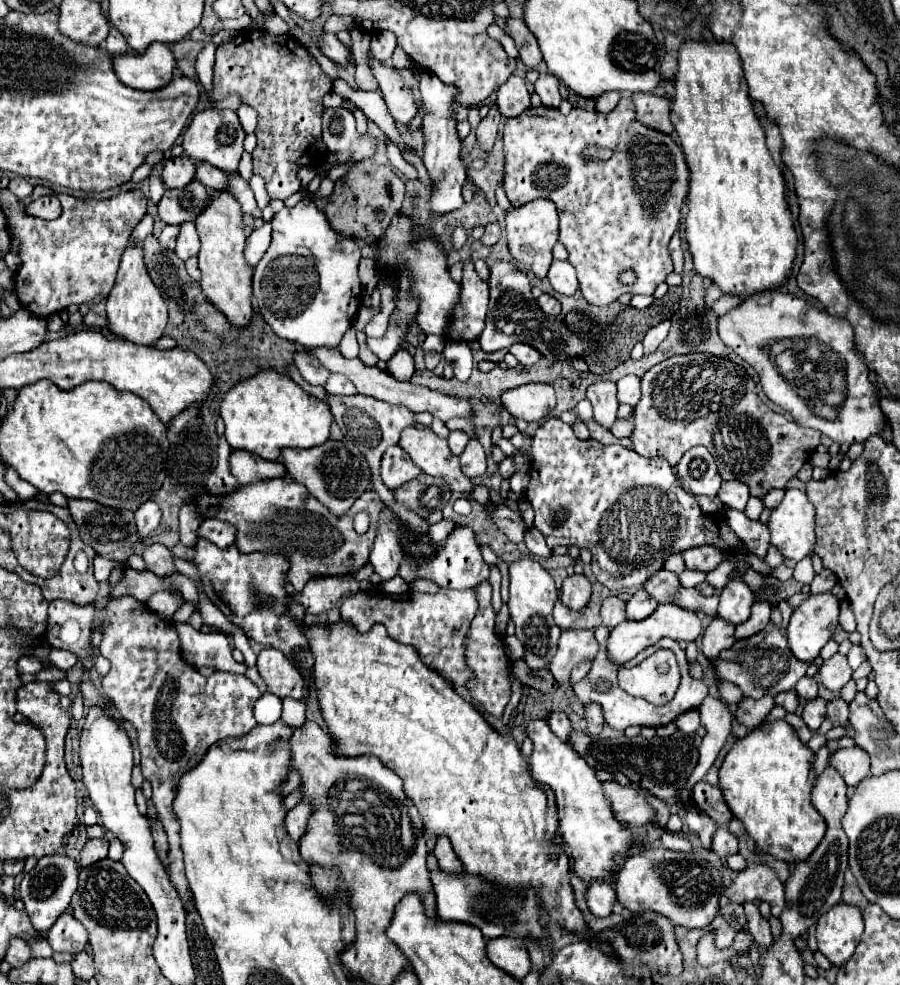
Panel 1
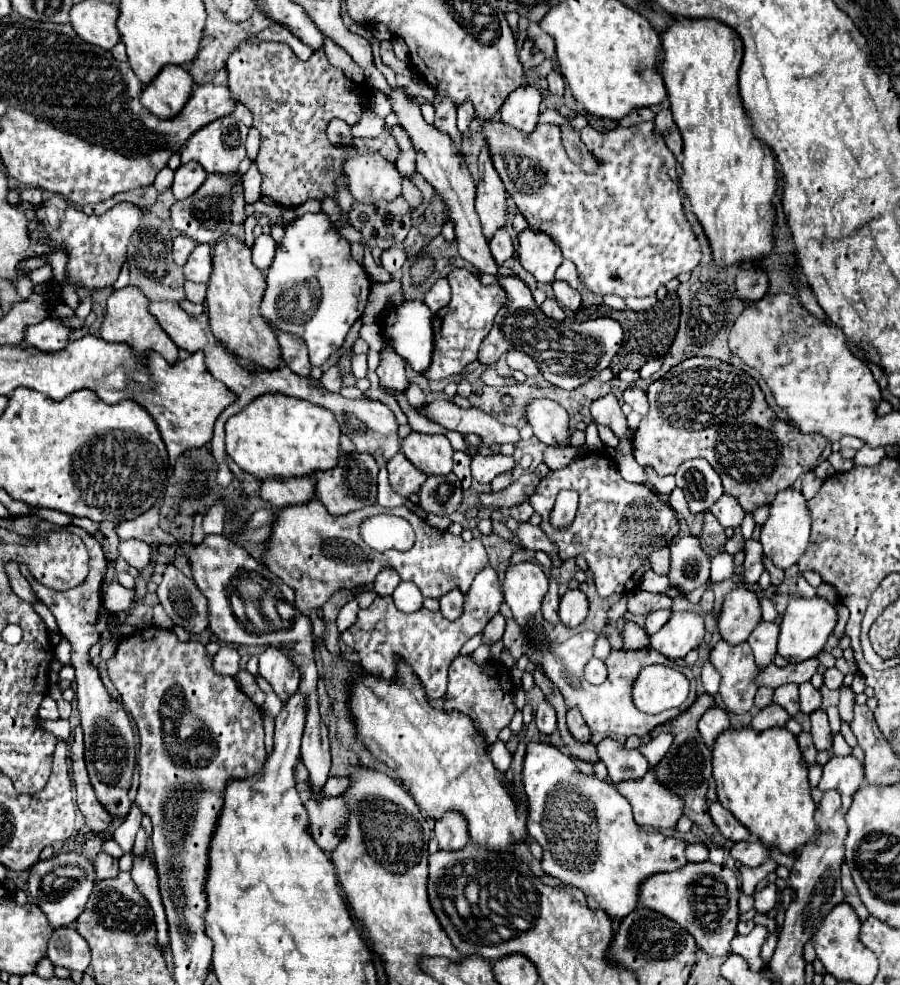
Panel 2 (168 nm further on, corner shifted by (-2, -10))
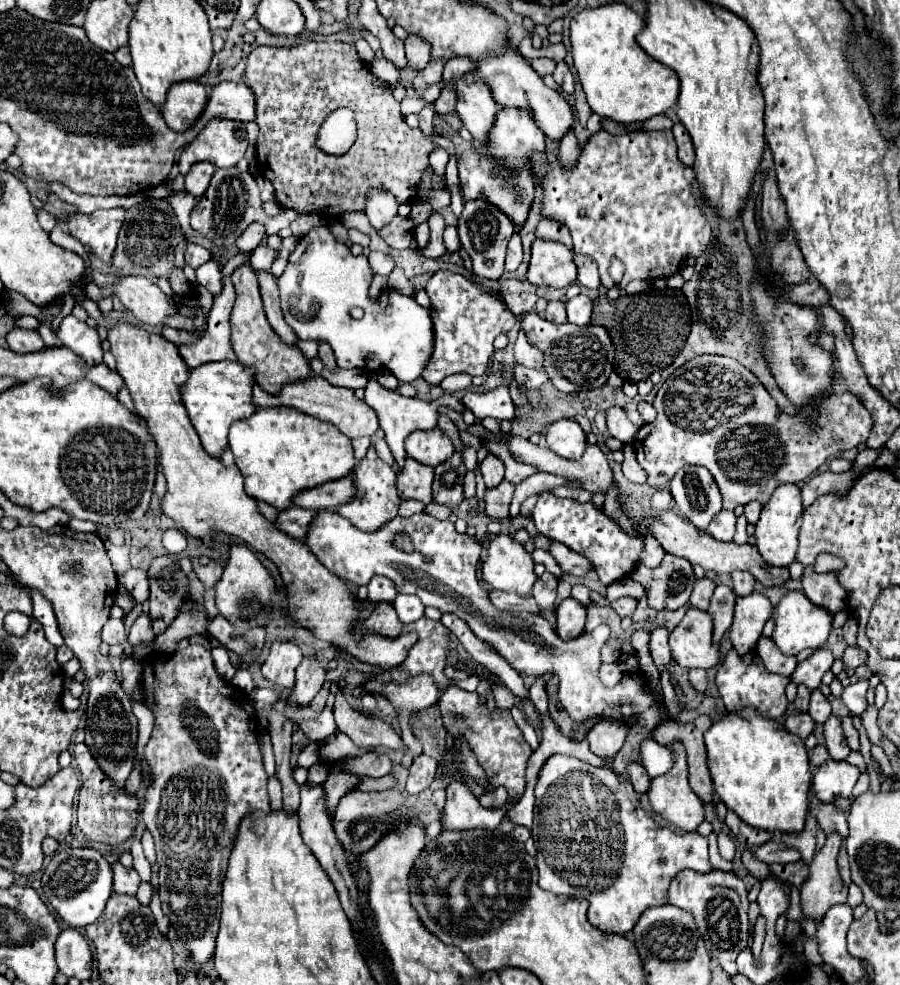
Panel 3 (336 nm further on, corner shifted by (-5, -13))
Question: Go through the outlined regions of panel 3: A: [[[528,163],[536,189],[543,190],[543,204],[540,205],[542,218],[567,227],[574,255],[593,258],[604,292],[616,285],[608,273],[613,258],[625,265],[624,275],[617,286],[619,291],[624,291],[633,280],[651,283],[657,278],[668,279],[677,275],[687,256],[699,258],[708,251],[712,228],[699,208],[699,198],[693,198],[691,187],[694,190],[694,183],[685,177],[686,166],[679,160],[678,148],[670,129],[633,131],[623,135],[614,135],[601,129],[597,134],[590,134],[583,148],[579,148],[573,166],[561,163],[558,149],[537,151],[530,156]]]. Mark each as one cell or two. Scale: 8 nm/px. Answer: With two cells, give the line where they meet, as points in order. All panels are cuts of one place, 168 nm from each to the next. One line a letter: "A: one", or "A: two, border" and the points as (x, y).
A: one

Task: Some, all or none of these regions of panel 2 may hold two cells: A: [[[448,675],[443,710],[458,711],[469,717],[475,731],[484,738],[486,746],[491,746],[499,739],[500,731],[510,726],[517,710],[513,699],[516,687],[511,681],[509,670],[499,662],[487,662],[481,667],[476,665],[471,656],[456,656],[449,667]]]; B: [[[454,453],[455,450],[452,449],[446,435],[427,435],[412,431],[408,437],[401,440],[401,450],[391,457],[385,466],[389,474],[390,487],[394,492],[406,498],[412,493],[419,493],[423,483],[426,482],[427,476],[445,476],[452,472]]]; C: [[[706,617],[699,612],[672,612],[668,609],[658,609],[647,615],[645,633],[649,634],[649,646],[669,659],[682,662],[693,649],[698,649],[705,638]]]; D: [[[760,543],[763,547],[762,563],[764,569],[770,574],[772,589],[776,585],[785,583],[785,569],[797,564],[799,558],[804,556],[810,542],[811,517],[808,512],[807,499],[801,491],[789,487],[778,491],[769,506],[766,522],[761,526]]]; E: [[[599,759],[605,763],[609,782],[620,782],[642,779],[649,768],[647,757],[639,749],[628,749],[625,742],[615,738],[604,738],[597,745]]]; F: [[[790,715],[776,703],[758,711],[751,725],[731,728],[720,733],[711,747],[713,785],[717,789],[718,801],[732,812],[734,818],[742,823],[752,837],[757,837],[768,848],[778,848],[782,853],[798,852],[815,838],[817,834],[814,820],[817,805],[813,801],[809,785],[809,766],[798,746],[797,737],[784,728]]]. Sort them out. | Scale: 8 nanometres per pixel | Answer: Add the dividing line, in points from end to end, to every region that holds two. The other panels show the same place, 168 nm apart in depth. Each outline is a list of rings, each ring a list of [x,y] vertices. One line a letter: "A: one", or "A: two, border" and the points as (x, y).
A: one
B: two, border (401, 450), (413, 464), (426, 476)
C: two, border (673, 612), (667, 621), (650, 636)
D: two, border (763, 554), (774, 563), (784, 570)
E: one
F: two, border (750, 725), (756, 730), (764, 730), (773, 726), (783, 728)

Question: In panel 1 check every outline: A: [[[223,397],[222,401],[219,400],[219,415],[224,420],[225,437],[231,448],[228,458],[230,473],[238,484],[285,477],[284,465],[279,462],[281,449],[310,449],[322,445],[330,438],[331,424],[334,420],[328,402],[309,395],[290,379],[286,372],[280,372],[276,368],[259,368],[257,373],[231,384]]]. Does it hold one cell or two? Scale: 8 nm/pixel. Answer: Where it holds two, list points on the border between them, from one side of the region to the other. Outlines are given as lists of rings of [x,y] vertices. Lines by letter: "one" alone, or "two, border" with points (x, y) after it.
A: two, border (231, 449), (250, 450), (266, 459), (278, 460)

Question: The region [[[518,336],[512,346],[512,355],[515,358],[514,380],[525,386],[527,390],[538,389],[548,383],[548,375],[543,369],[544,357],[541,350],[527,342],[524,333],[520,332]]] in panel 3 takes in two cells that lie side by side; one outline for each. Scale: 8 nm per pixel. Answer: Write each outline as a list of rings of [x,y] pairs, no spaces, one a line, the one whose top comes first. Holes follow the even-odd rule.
[[[520,332],[518,336],[519,338],[513,342],[514,345],[512,346],[512,355],[515,358],[514,364],[541,370],[544,367],[544,357],[541,350],[529,344],[524,333]]]
[[[515,365],[514,368],[514,380],[525,386],[527,390],[535,390],[535,388],[538,389],[541,385],[548,383],[548,375],[546,375],[543,368],[534,370],[521,365]]]

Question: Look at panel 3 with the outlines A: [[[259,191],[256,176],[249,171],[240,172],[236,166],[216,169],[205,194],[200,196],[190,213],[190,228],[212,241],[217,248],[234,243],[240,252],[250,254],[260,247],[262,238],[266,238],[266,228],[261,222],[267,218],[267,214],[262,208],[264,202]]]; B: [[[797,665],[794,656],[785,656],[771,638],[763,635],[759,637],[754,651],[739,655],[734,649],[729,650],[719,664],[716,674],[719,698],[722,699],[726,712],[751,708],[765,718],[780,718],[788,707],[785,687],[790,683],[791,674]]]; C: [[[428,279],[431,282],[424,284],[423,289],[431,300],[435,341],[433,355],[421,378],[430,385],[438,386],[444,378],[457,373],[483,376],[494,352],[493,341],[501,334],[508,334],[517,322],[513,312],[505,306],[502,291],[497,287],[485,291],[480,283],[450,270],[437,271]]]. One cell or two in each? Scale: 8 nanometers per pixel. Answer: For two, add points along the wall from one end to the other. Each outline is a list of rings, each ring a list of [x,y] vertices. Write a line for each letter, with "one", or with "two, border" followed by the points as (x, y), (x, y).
A: two, border (260, 222), (252, 221), (234, 242)
B: two, border (754, 651), (764, 667), (771, 673), (789, 677)
C: one

